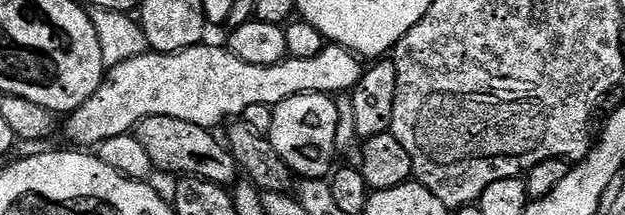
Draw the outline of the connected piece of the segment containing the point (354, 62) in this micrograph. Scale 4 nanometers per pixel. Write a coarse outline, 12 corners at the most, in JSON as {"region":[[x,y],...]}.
{"region":[[210,43],[106,70],[66,118],[79,147],[146,117],[214,130],[306,93],[350,94],[332,44],[269,67]]}

